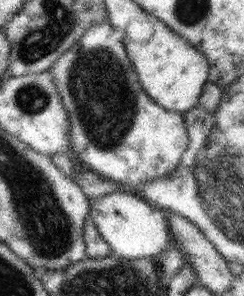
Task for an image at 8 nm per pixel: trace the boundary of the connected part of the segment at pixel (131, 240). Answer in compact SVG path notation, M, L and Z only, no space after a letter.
M118 190L92 201L89 216L112 253L124 260L142 258L160 259L172 246L168 238L169 226L162 215L162 209L146 201L135 192Z

